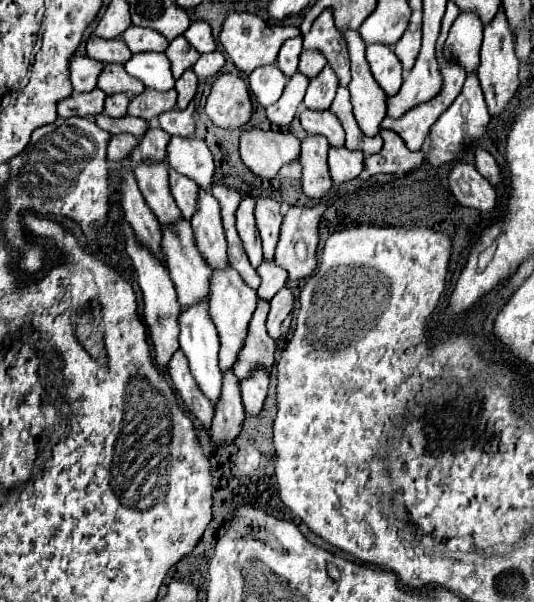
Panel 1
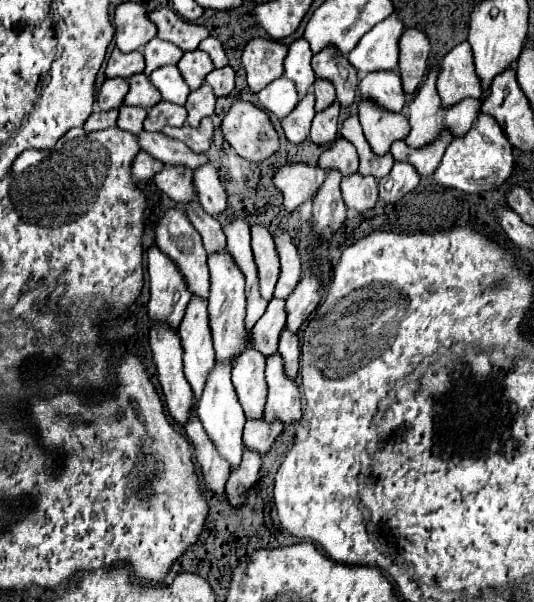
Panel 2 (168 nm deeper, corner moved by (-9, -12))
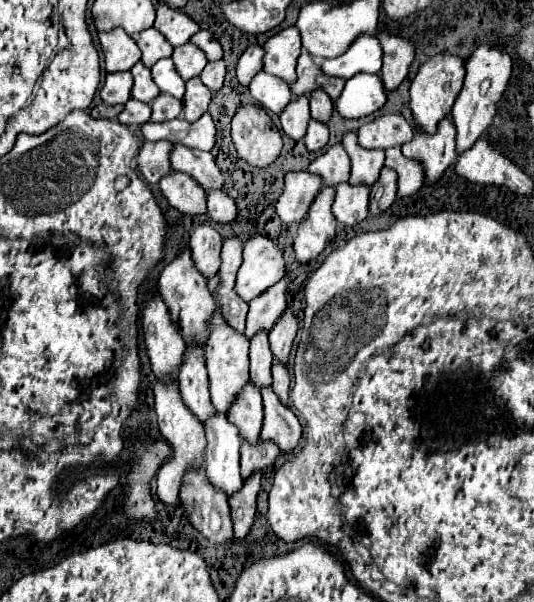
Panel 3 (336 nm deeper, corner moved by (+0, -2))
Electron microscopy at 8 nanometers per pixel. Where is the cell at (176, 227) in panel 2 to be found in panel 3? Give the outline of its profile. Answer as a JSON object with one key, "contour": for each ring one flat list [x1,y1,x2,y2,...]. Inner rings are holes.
{"contour":[[189,246,181,248,177,252,175,260,169,262,163,268,163,272,159,276,159,292,161,292,163,300,169,306,171,318,179,324,185,342,197,340,197,342,205,344,205,340,207,340,207,320,211,318,211,314,215,310,215,302,213,302,213,298,211,298,211,294,207,290,207,284,205,284,203,274,197,270,197,266,195,266,195,262,191,258]]}

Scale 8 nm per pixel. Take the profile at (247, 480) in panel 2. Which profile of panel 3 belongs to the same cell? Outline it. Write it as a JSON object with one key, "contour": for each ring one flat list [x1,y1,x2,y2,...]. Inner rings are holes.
{"contour":[[253,472,247,480,243,480,243,488,229,496,231,520,233,520,233,530,237,540,243,540,249,534,257,510,255,502,257,502,259,488,261,488,261,474]]}

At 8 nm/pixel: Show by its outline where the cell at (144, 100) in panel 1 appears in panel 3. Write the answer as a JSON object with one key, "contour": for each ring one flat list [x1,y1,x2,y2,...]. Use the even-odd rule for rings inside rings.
{"contour":[[159,94,153,102,151,102,151,122,165,122,165,120,173,120,181,114,181,100,171,98,169,94]]}

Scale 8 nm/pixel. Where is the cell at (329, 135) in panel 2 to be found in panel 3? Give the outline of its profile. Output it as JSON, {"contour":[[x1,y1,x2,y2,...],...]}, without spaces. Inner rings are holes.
{"contour":[[311,118,309,126,307,126,307,134,305,134,305,138,303,138,303,140,305,140,307,150,311,150,311,152,315,152,315,150,323,148,323,146,327,144,327,140,329,140,327,124,323,124,323,122,319,122,319,120]]}

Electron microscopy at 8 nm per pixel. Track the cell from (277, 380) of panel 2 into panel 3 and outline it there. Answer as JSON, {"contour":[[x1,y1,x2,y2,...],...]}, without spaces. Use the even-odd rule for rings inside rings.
{"contour":[[263,386,261,396,265,410,261,438,273,440,283,452,293,450,301,438,301,424,297,416,289,406,281,402,281,398,273,392,273,386]]}

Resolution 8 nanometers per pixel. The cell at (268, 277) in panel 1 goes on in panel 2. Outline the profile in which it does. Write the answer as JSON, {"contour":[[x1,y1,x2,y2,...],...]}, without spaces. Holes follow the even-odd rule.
{"contour":[[272,298,264,316,256,322,256,326,250,330,252,344,256,344,256,350,268,358,272,352,278,352,278,340,284,330,286,316,284,316,284,300]]}

